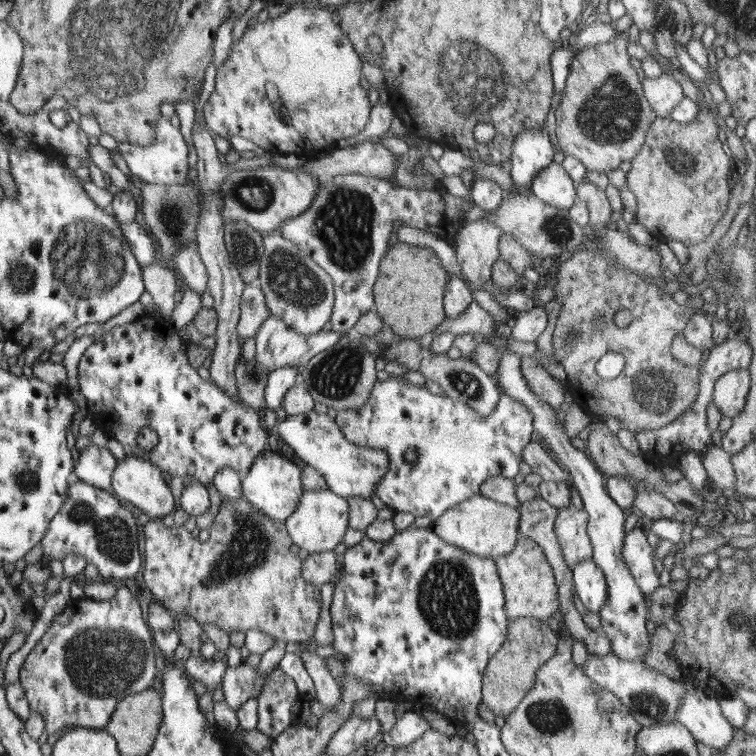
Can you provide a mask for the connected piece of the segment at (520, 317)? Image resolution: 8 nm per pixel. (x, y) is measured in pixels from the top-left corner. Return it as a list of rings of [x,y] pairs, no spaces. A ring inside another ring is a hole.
[[[534,307],[527,312],[512,315],[509,331],[518,342],[535,342],[546,330],[548,317],[544,307]]]

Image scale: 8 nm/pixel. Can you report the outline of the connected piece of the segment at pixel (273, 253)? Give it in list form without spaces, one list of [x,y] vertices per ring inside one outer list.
[[[277,232],[263,236],[264,254],[260,262],[257,284],[266,298],[269,314],[279,318],[298,334],[312,335],[322,331],[322,326],[331,319],[334,303],[332,278],[318,264],[315,264],[296,244],[282,238]]]

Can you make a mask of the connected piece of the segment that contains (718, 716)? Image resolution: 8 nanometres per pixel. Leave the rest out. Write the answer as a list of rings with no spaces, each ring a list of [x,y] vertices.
[[[692,687],[678,708],[678,721],[692,737],[713,750],[724,750],[734,736],[734,727],[722,713],[719,702],[706,696],[702,687]]]

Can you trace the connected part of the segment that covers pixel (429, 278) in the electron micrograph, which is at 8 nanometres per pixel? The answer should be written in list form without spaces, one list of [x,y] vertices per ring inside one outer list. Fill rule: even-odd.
[[[399,241],[386,252],[383,257],[381,276],[373,287],[374,299],[376,300],[377,315],[387,324],[391,330],[401,337],[420,338],[427,332],[433,332],[444,322],[446,314],[442,308],[442,296],[445,296],[449,286],[450,275],[444,270],[441,260],[430,248],[418,248]]]

